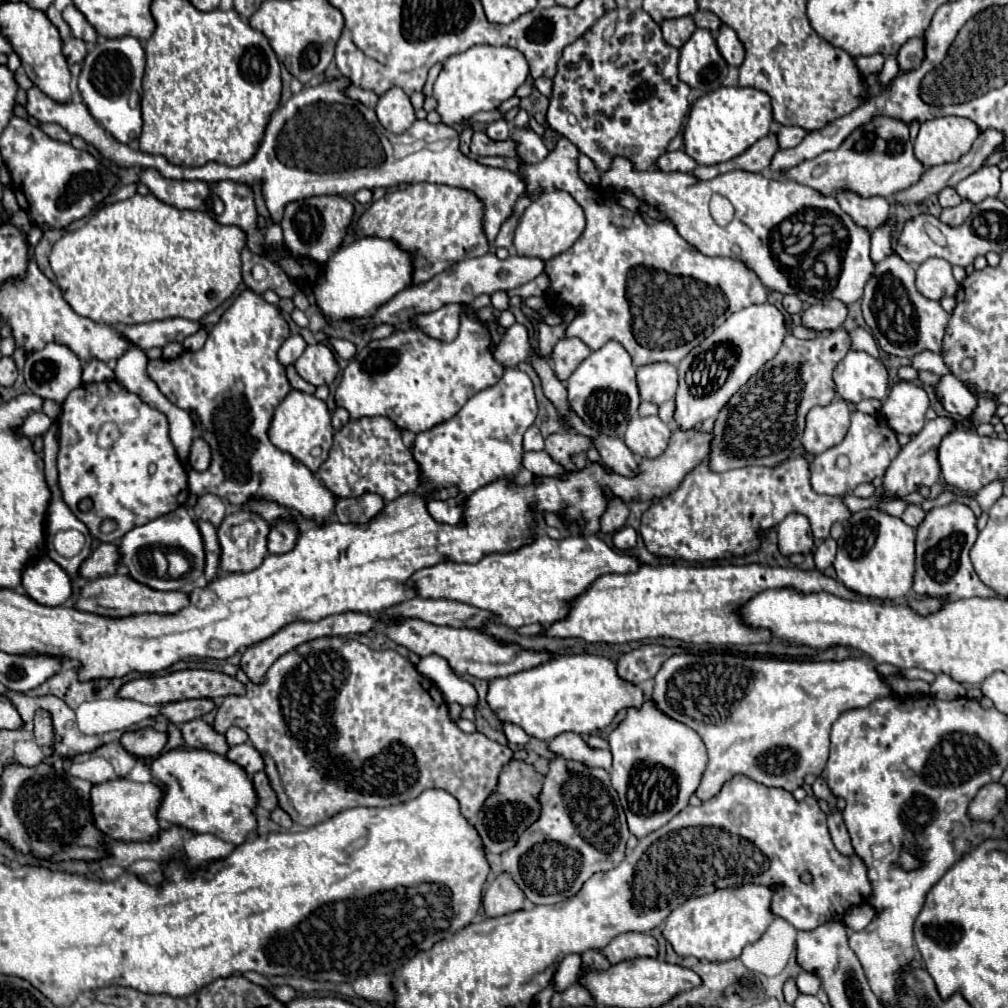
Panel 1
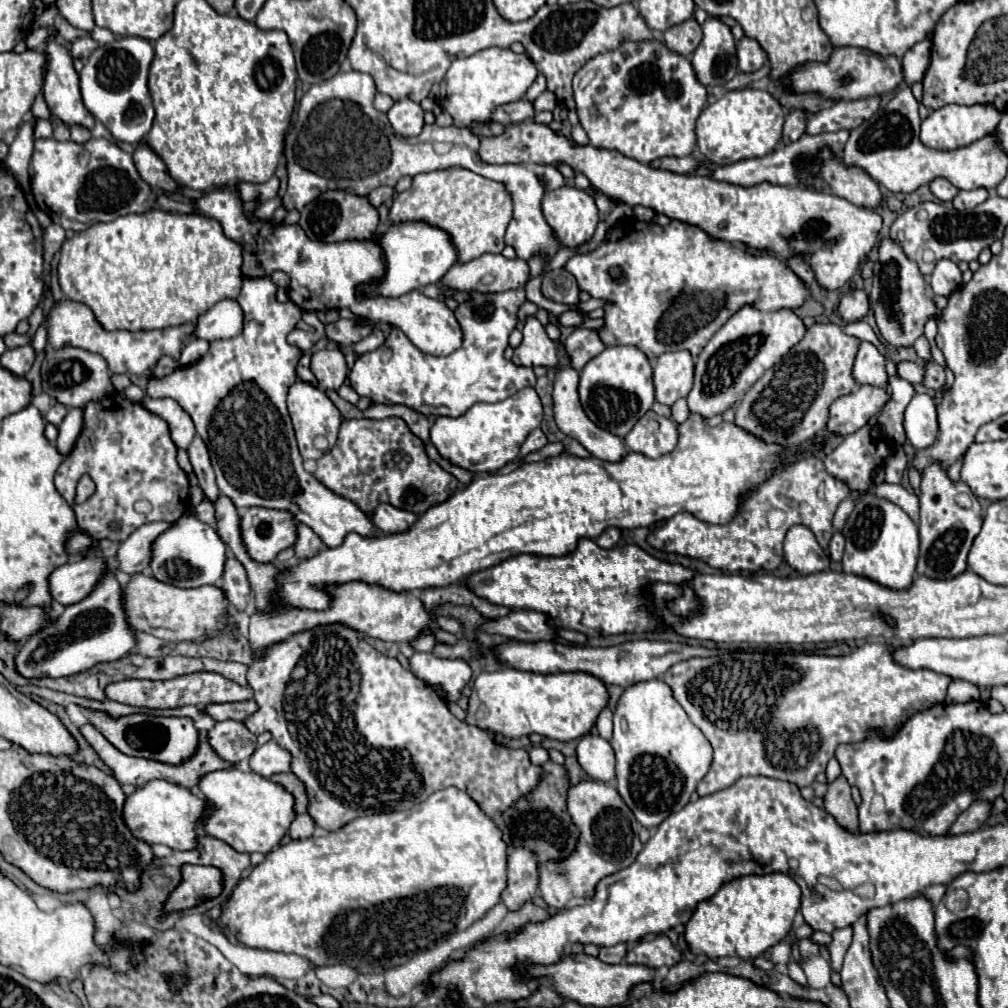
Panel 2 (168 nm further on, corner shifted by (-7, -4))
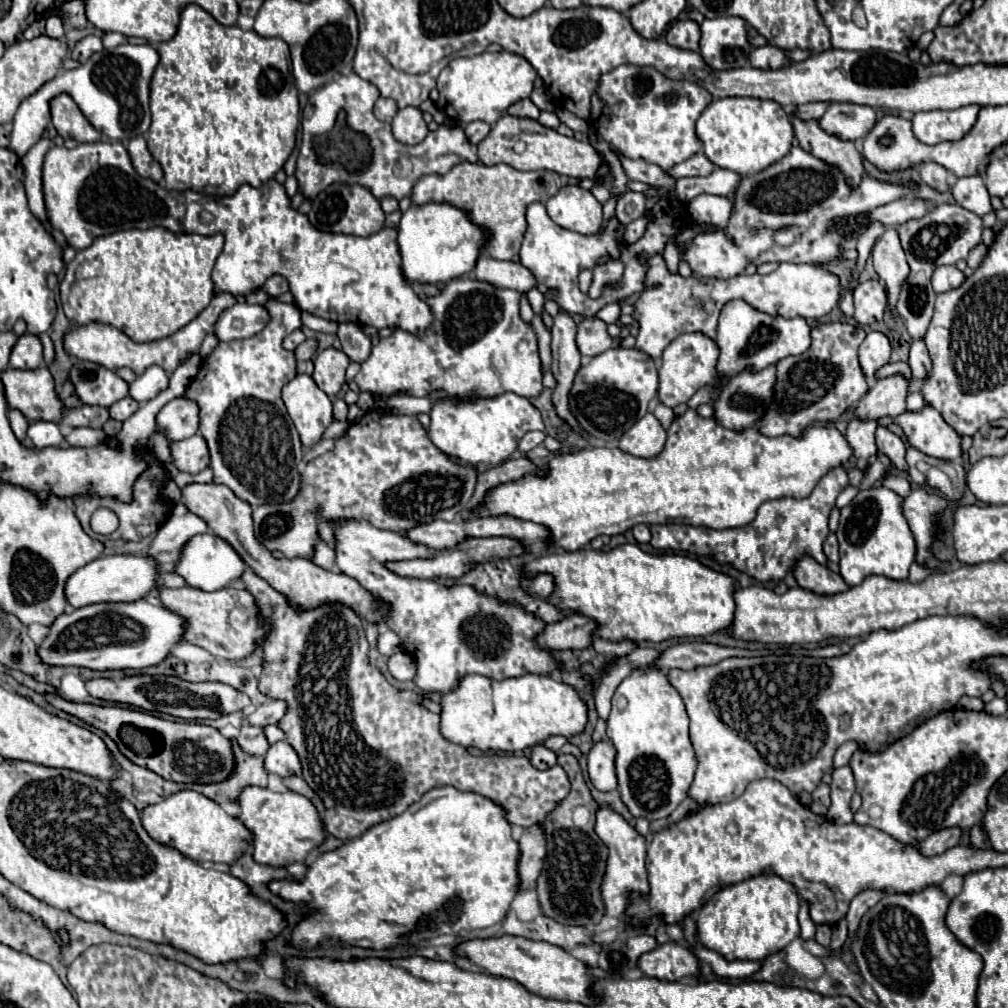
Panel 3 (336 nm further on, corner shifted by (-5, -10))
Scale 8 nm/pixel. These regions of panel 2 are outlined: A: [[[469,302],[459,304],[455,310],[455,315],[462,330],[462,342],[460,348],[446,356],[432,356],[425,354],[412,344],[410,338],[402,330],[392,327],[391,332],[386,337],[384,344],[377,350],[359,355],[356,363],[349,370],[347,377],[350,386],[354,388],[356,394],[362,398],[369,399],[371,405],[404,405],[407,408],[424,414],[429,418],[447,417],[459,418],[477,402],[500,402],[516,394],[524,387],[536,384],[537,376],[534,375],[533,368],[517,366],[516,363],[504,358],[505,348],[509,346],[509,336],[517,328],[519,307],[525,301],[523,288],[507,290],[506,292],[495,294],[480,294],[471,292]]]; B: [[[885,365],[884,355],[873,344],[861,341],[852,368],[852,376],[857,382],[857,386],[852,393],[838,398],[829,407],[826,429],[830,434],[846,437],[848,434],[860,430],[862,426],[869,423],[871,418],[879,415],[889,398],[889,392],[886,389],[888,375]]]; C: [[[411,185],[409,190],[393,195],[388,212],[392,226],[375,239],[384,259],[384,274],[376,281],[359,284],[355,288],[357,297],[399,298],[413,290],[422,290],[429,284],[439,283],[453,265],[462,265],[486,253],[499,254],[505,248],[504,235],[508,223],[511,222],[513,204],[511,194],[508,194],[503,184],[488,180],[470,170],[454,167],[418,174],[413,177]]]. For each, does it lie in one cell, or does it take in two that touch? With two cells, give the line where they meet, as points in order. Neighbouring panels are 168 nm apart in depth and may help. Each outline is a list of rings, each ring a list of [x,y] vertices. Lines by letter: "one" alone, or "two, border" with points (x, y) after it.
A: one
B: two, border (857, 385), (867, 384), (883, 386), (885, 388)
C: two, border (392, 225), (401, 221), (424, 221), (439, 227), (450, 238), (457, 264)

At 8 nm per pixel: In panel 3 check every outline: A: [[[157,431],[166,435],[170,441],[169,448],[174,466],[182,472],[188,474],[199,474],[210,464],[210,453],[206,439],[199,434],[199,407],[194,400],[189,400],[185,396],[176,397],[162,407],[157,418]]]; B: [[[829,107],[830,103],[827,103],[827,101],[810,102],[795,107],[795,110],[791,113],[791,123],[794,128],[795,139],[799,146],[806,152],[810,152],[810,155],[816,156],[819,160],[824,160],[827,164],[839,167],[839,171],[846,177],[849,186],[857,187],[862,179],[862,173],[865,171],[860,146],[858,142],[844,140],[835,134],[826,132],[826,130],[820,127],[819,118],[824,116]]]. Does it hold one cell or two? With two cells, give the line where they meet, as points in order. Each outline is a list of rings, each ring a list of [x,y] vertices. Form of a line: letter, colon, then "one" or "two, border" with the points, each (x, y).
A: two, border (198, 433), (184, 438), (170, 442)
B: two, border (794, 110), (794, 113), (799, 118), (815, 118), (818, 120)

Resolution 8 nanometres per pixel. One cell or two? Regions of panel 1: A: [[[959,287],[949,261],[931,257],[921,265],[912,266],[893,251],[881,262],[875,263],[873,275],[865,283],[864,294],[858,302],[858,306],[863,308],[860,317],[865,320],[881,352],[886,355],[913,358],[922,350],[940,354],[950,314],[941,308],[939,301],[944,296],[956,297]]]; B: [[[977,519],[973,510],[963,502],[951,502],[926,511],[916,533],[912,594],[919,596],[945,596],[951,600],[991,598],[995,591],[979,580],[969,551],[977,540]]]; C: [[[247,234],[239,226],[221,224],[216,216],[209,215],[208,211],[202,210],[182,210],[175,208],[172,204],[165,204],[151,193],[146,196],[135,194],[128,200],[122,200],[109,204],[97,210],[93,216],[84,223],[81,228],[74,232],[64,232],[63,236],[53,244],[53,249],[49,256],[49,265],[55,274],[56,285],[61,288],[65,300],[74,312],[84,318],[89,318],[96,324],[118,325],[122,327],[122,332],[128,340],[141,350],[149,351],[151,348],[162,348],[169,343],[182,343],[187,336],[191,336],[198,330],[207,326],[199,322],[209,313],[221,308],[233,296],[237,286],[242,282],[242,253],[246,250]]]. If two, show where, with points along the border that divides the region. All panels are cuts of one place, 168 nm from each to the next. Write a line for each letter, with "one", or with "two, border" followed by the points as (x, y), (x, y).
A: two, border (915, 266), (915, 286), (925, 296), (938, 301)
B: one
C: two, border (199, 320), (176, 316), (121, 326)

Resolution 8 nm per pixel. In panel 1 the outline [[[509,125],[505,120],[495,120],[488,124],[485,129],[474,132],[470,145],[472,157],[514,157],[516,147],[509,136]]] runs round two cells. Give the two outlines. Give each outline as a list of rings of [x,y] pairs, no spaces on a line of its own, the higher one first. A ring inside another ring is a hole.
[[[502,119],[491,122],[491,124],[488,124],[488,126],[483,130],[489,138],[492,138],[492,140],[503,141],[510,138],[508,122]]]
[[[479,129],[472,136],[470,155],[472,157],[514,157],[516,156],[516,147],[511,137],[503,141],[492,140],[484,130]]]

